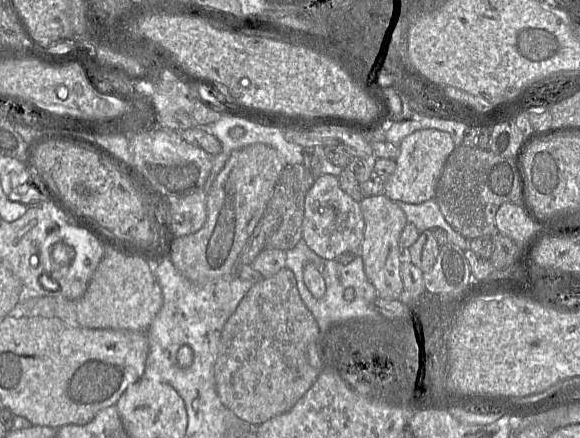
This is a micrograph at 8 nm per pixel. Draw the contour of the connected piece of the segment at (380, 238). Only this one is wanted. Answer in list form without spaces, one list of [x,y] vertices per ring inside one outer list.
[[[384,194],[365,196],[359,202],[365,229],[360,254],[364,261],[365,273],[379,297],[397,300],[404,290],[401,274],[400,236],[407,219],[403,210]]]

